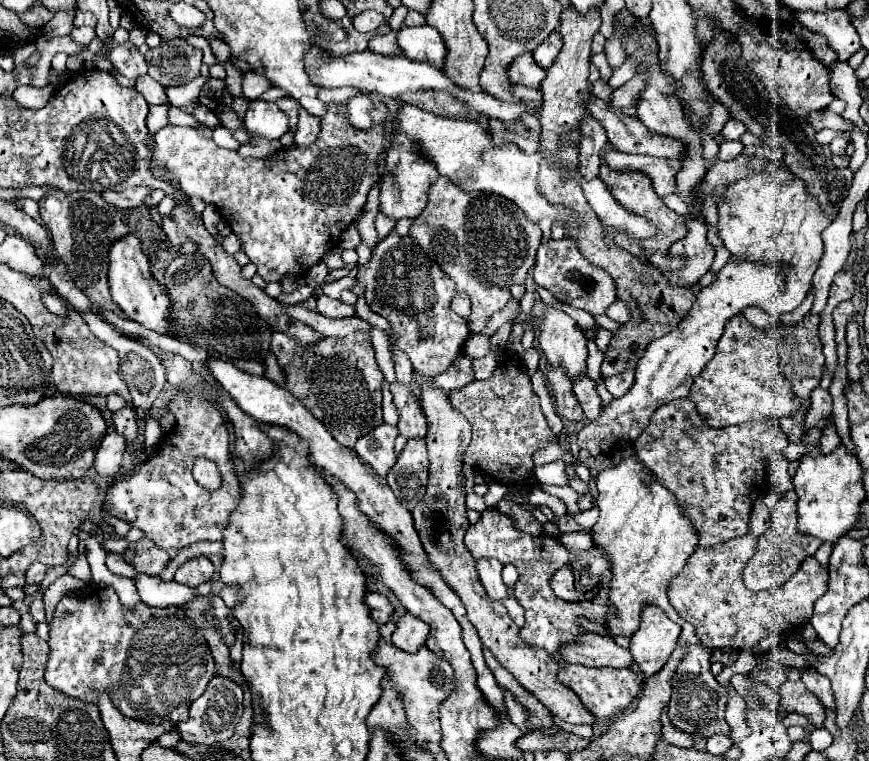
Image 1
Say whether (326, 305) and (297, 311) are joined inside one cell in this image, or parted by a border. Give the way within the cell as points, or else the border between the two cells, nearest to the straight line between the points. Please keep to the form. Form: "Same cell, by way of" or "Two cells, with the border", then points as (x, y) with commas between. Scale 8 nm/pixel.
Two cells, with the border (317, 310), (318, 312), (320, 312), (320, 314), (322, 314), (322, 316), (327, 316), (328, 318), (333, 319), (353, 318), (354, 316), (356, 316)

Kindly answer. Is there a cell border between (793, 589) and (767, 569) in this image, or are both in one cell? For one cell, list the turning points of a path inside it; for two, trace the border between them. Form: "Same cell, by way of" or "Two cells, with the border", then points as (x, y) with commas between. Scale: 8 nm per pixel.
Two cells, with the border (757, 544), (756, 553), (748, 562), (743, 573), (744, 584), (753, 591), (778, 588), (780, 584), (791, 580), (791, 577), (796, 574), (803, 562)

